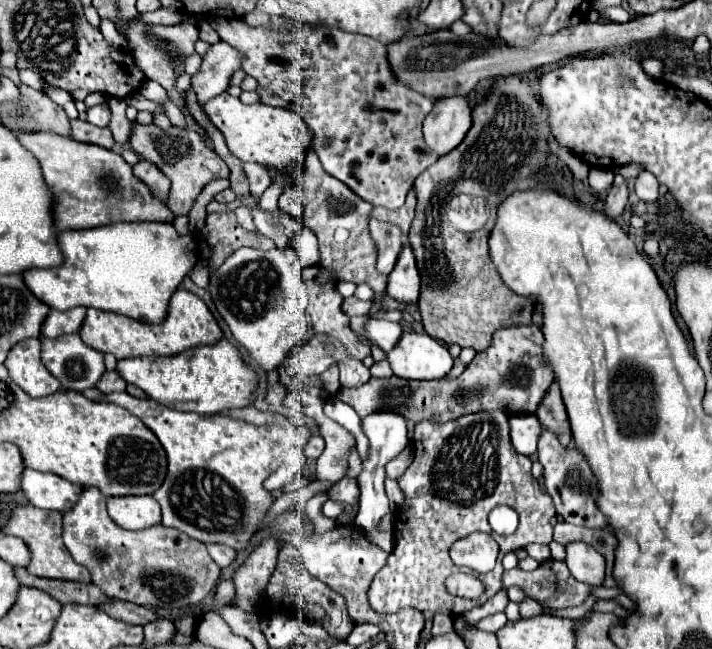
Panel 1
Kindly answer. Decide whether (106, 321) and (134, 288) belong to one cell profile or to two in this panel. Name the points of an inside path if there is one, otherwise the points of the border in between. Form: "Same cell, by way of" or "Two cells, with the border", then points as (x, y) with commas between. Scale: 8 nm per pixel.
Two cells, with the border (87, 309), (91, 307), (98, 308), (98, 310), (105, 310), (106, 312), (125, 314), (144, 322), (148, 321), (152, 324), (157, 323)

